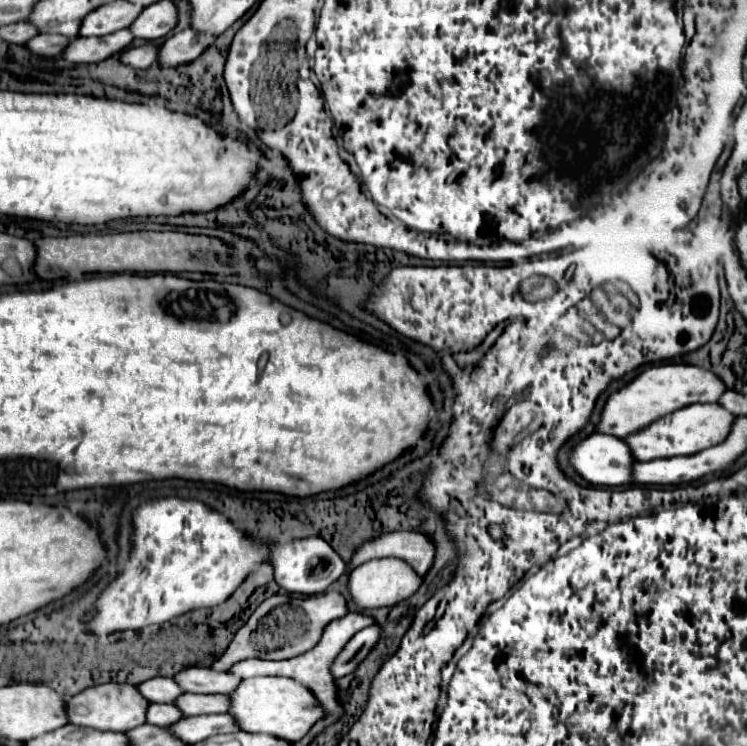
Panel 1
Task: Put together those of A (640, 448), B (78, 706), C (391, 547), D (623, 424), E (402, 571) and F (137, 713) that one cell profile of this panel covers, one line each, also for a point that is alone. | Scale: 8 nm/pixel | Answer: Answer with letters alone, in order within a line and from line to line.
A
B F
C
D
E

